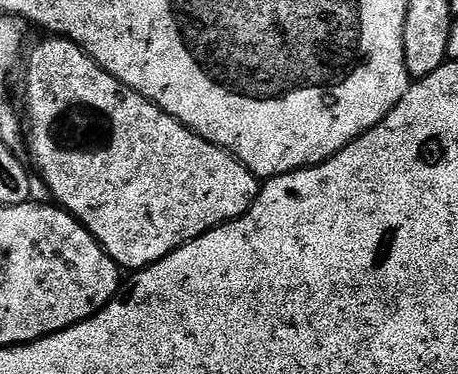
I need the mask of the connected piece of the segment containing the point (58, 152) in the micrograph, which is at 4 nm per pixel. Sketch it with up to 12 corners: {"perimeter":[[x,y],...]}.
{"perimeter":[[67,38],[26,62],[29,161],[137,272],[252,208],[233,154]]}

